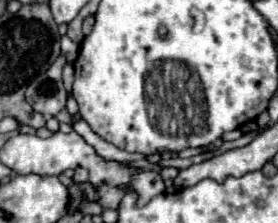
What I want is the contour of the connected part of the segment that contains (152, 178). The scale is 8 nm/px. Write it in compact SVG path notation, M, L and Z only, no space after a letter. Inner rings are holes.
M138 172L138 176L134 176L134 184L130 184L130 188L136 190L140 196L138 204L144 204L152 196L164 192L164 182L158 172Z

